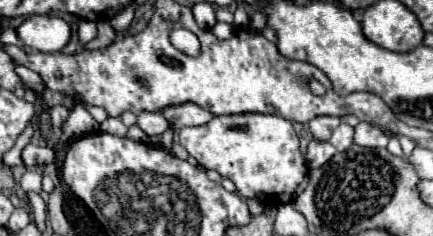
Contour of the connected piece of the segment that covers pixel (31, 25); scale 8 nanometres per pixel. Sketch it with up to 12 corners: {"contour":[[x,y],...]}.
{"contour":[[28,16],[18,38],[40,52],[60,52],[70,26],[58,16]]}

